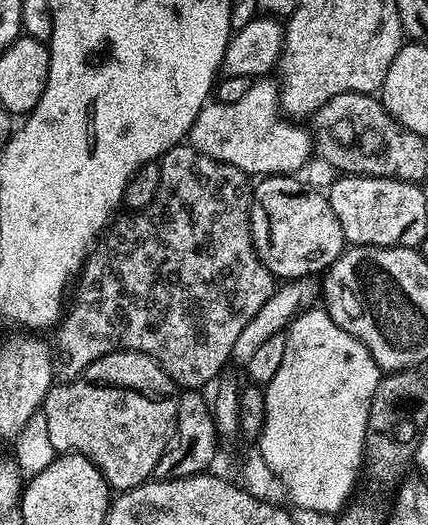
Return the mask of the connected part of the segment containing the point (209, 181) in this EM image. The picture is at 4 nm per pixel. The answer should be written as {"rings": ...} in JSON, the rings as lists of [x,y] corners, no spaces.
{"rings":[[[180,145],[169,149],[163,154],[162,159],[158,160],[158,164],[161,185],[154,202],[142,213],[128,214],[126,216],[128,219],[116,218],[113,226],[106,232],[105,242],[102,244],[103,252],[99,256],[96,254],[86,264],[81,277],[83,285],[79,289],[79,297],[72,309],[70,306],[67,318],[62,322],[61,328],[63,327],[63,329],[59,333],[59,348],[56,346],[53,351],[55,379],[60,383],[70,383],[71,380],[79,378],[86,367],[93,365],[93,361],[106,355],[112,355],[114,351],[140,351],[142,355],[149,355],[152,359],[156,359],[163,372],[180,388],[202,389],[207,382],[220,378],[219,370],[231,359],[233,341],[237,341],[241,329],[245,329],[245,325],[249,325],[249,321],[253,321],[253,317],[257,317],[257,311],[273,297],[277,290],[275,276],[263,264],[253,245],[253,233],[251,232],[253,183],[247,174],[233,165],[222,163],[201,153],[190,145]]]}

